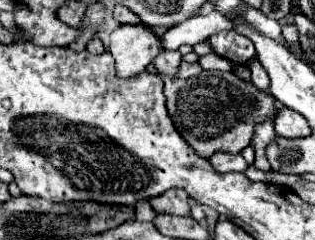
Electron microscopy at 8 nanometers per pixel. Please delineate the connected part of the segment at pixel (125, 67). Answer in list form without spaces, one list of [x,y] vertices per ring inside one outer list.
[[[121,25],[111,33],[109,53],[115,59],[119,77],[131,77],[145,71],[159,51],[161,39],[151,31],[149,25]]]

